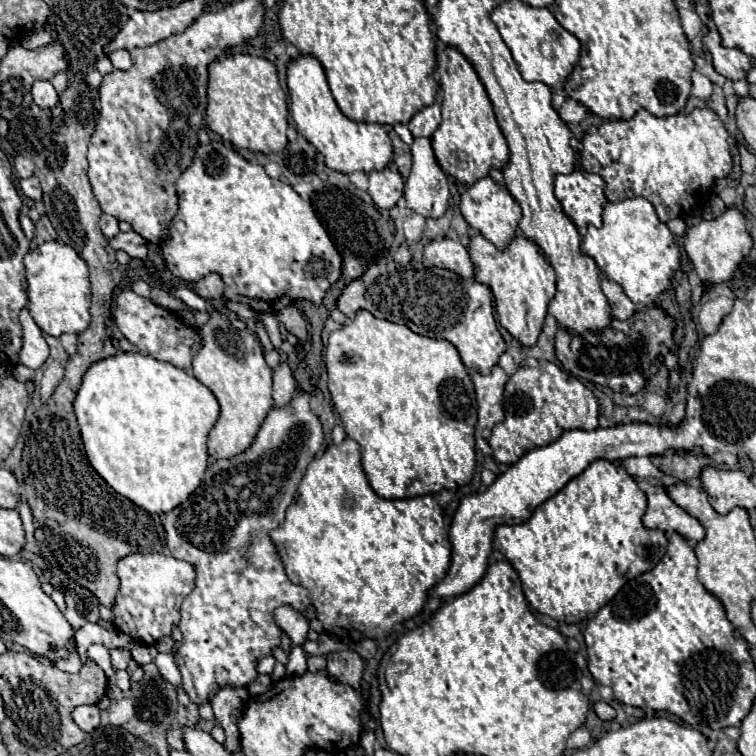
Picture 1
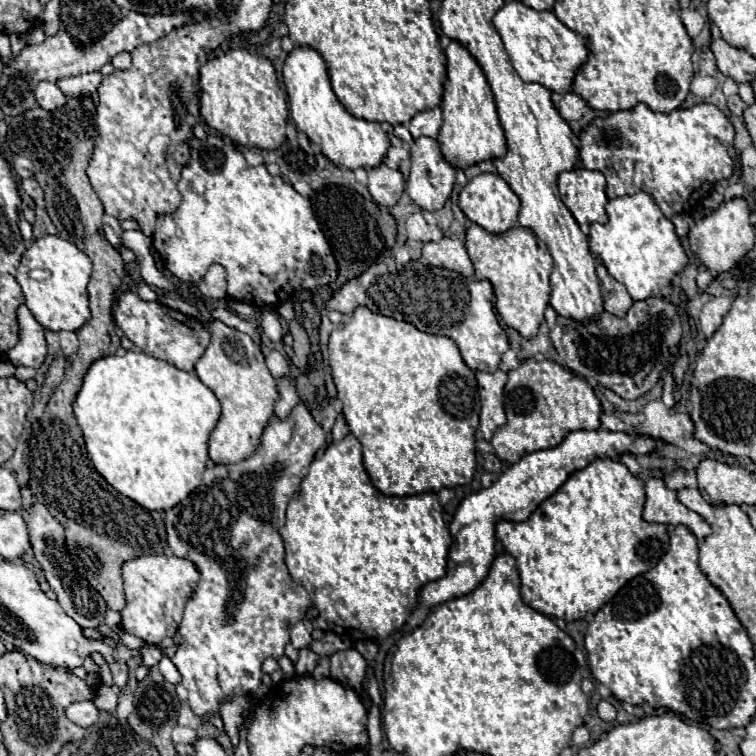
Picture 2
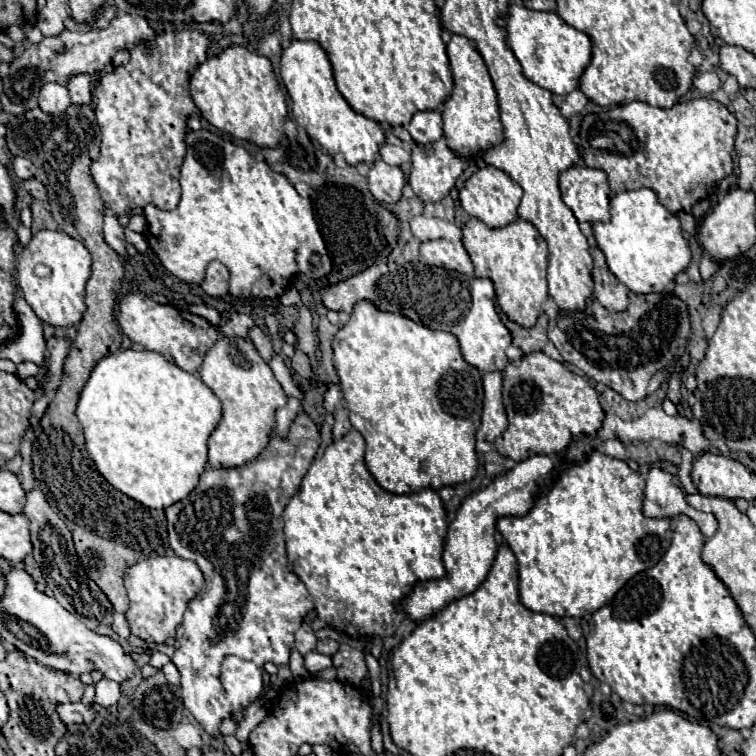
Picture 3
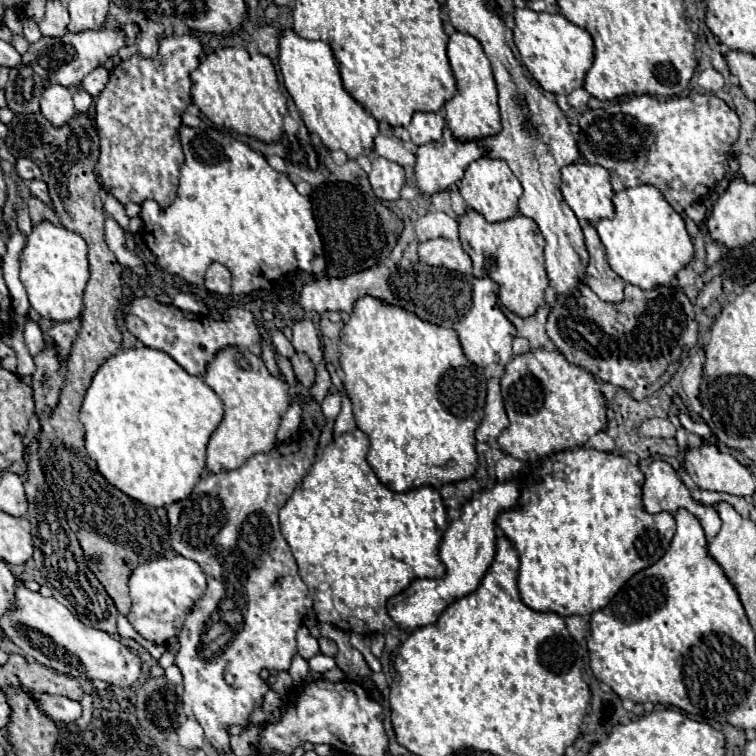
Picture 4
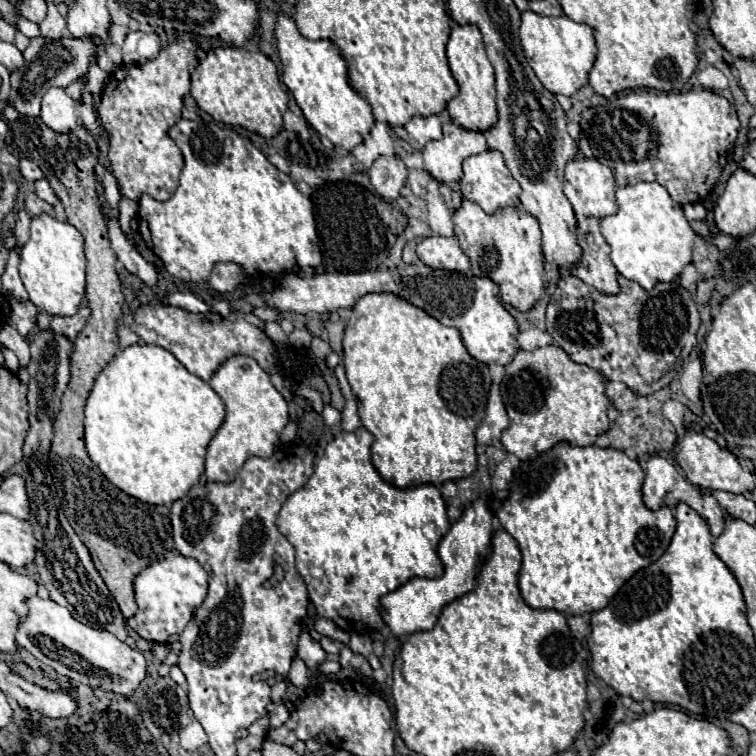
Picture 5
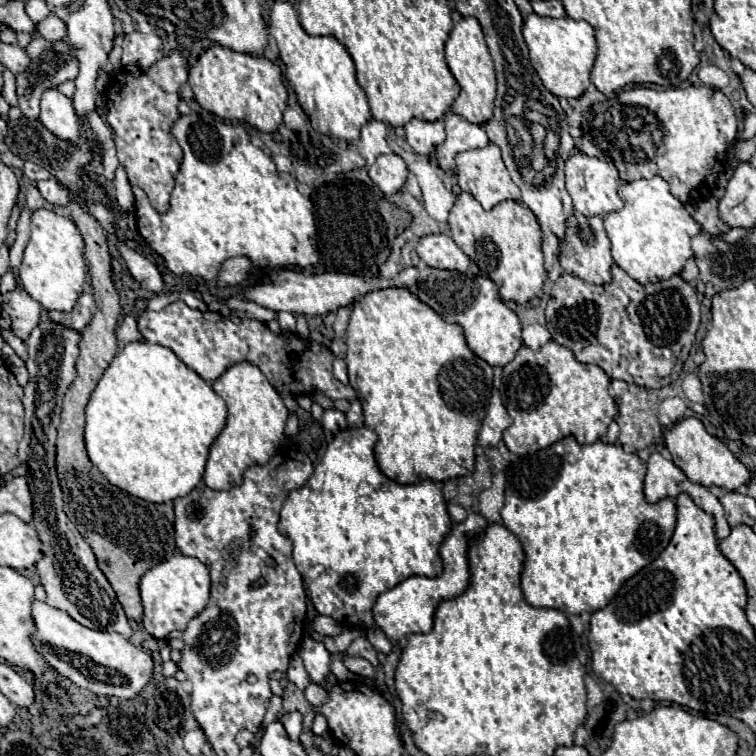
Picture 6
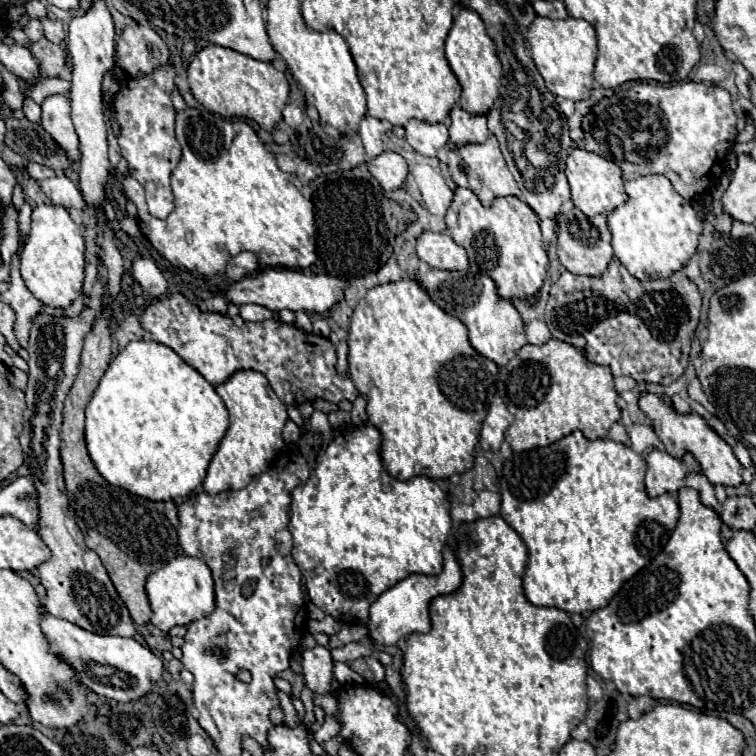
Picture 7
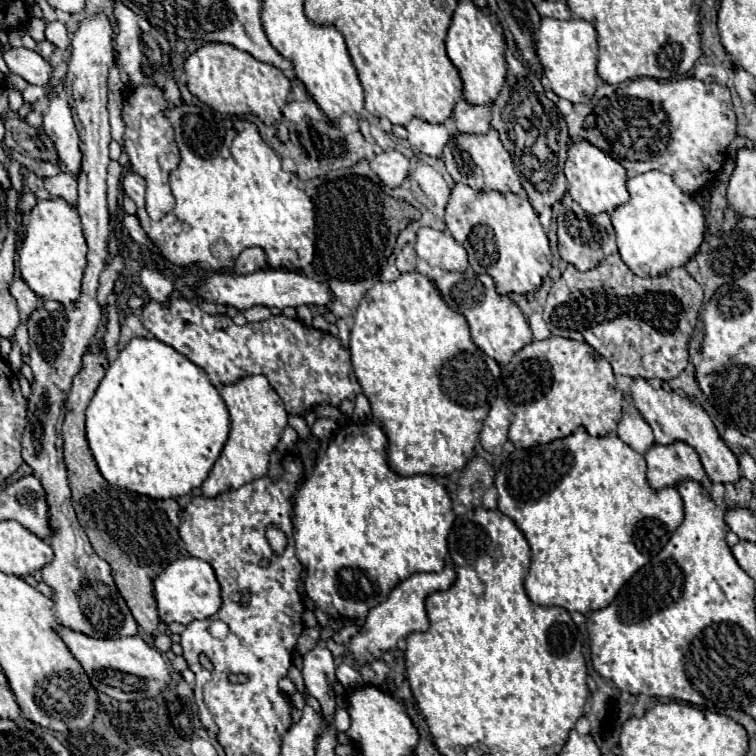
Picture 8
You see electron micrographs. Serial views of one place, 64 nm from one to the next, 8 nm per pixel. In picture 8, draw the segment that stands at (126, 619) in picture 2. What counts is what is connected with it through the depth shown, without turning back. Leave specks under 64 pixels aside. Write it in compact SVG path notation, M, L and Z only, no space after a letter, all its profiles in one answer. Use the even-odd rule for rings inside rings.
M178 558L168 564L154 580L154 600L158 606L160 622L170 626L172 622L190 624L192 620L204 620L218 612L220 600L220 586L216 582L216 574L212 566L200 558Z

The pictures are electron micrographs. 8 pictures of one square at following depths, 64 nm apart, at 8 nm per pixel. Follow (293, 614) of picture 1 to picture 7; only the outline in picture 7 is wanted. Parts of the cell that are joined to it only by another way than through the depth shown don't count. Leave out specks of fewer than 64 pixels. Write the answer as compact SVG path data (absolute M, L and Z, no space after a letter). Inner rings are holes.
M314 646L302 650L302 674L306 680L306 686L312 692L330 692L332 684L332 656L330 650L324 646Z

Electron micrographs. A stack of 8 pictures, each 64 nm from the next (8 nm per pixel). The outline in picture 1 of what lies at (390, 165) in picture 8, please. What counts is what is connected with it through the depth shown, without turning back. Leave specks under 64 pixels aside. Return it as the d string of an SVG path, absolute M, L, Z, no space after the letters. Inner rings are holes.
M386 168L384 172L370 172L368 180L370 180L368 194L372 196L378 210L390 210L402 198L404 180L398 170Z

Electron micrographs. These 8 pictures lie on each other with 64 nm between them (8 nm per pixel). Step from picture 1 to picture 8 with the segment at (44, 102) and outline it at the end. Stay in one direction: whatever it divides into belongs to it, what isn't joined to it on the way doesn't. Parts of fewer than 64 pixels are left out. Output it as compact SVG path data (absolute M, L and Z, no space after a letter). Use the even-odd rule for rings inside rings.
M54 96L48 102L48 108L44 112L44 132L52 138L52 142L58 148L62 164L78 174L80 170L80 148L78 148L78 132L72 122L70 106L64 96Z

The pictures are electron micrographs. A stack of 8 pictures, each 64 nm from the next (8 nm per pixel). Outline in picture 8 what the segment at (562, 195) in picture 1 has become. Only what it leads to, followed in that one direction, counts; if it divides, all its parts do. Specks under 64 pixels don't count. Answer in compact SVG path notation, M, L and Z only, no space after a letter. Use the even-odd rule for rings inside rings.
M574 142L568 148L568 160L564 164L564 174L568 180L570 196L580 204L588 216L598 216L600 212L612 214L620 204L628 200L626 190L626 170L608 154L592 148L588 142Z

